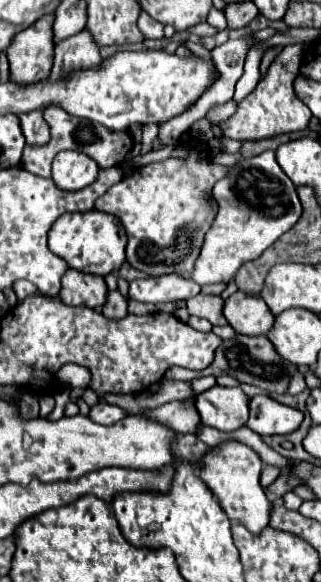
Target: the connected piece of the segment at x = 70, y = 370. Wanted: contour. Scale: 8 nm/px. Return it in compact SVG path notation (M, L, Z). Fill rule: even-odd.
M64 365L58 371L58 381L64 387L86 387L90 381L90 371L80 365Z

